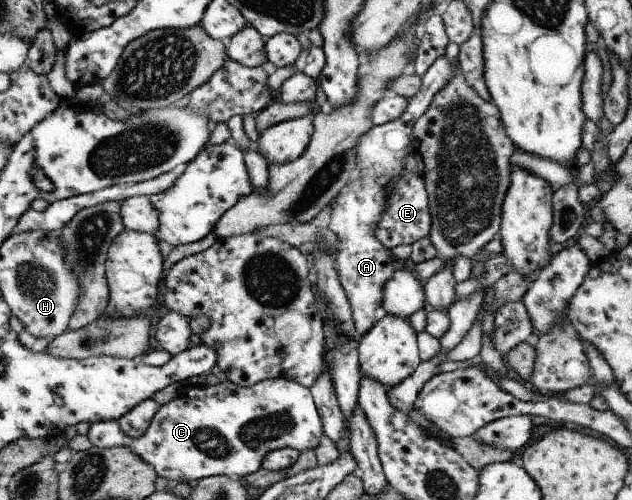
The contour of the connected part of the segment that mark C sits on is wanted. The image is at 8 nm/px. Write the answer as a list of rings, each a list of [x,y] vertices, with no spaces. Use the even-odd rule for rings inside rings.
[[[227,378],[216,385],[184,388],[168,403],[159,406],[155,419],[142,437],[131,438],[122,433],[118,421],[99,421],[91,423],[87,438],[97,448],[122,446],[134,451],[140,459],[153,466],[160,476],[175,482],[190,483],[205,477],[228,475],[244,479],[262,468],[264,457],[271,451],[282,448],[296,451],[312,451],[318,447],[324,435],[322,420],[312,392],[295,381],[276,378],[261,381],[248,387],[232,383]]]

